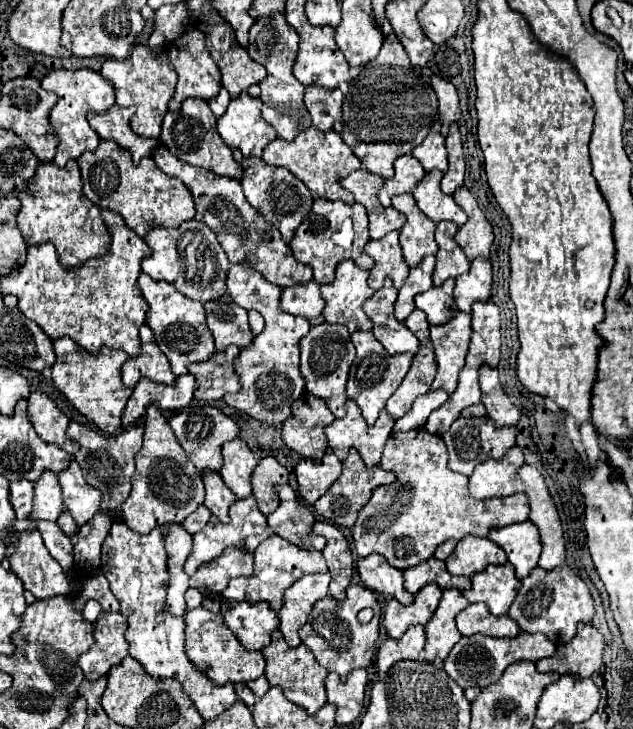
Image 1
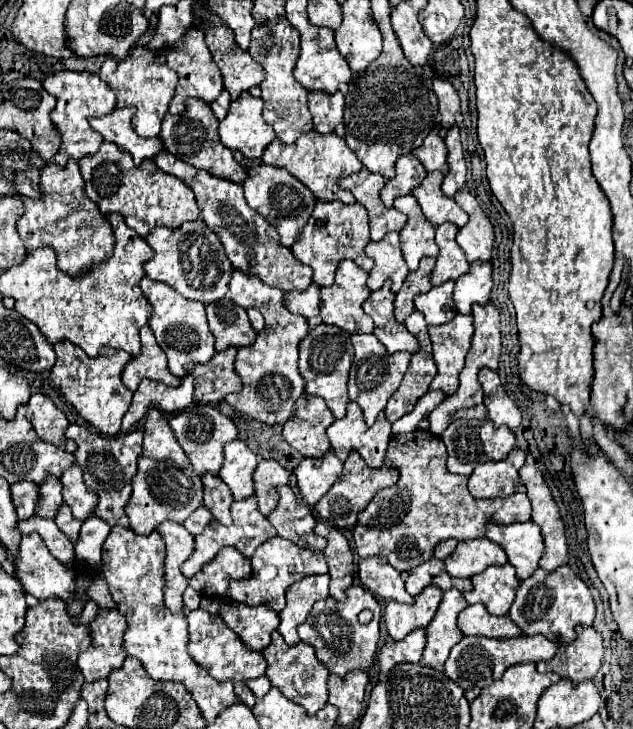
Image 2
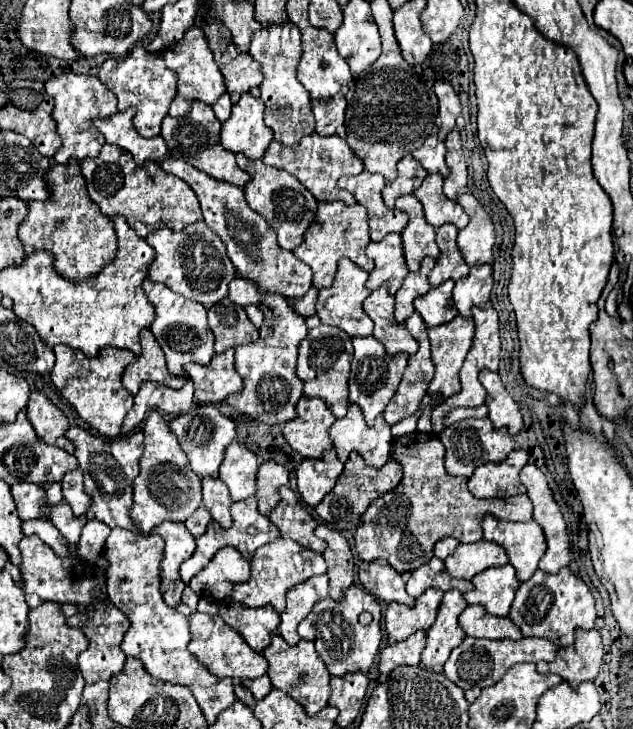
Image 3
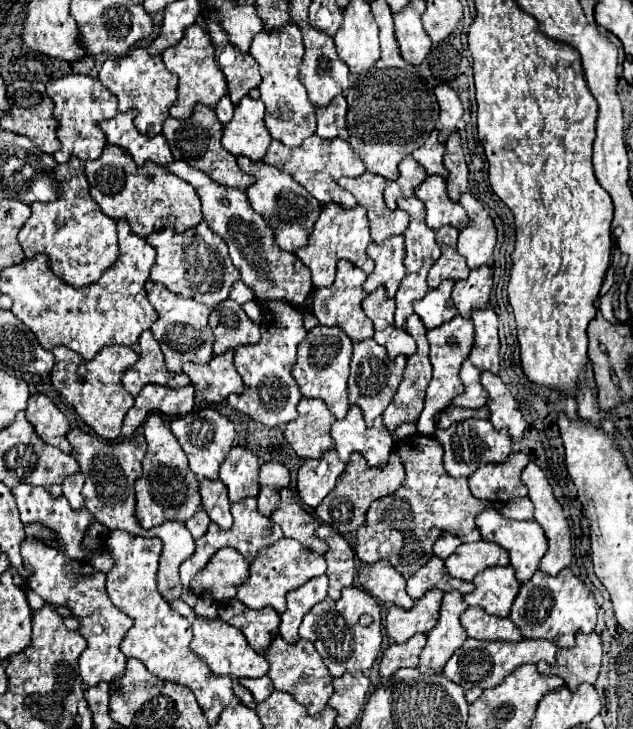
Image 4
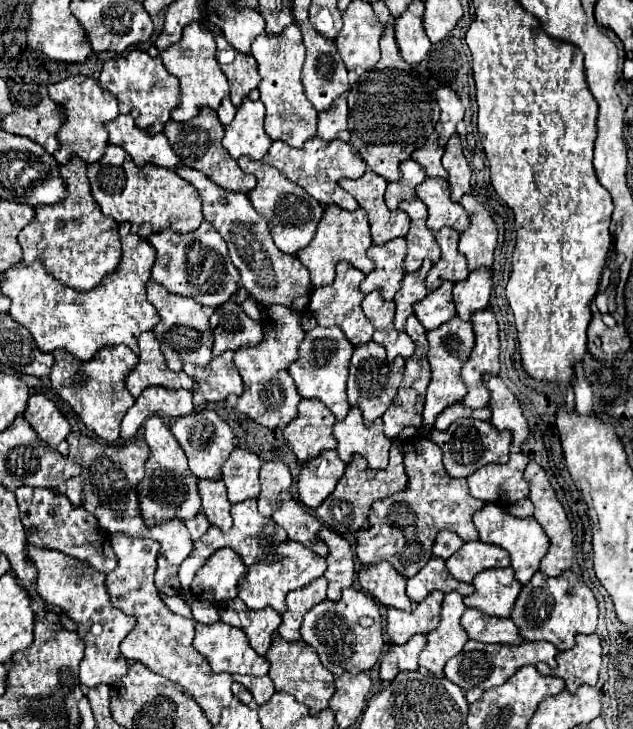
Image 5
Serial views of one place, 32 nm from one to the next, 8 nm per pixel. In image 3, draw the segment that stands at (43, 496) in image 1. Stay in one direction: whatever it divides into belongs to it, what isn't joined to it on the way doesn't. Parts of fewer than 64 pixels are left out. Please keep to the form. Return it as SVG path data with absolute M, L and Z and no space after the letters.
M50 482L44 486L44 494L46 494L46 504L54 506L62 500L62 486L60 482Z

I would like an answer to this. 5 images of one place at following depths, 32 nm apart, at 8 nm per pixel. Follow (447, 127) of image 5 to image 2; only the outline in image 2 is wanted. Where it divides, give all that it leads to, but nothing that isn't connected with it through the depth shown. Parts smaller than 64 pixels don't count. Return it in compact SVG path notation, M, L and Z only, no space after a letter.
M434 78L434 92L438 96L442 128L450 128L454 124L454 118L456 118L458 110L460 110L458 94L448 80L440 80L440 78Z

